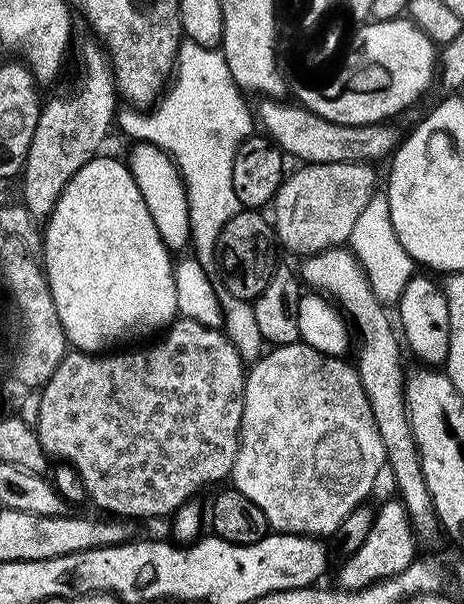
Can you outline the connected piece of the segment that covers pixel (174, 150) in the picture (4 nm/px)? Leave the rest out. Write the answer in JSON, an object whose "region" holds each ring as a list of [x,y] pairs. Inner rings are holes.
{"region":[[[187,39],[181,40],[180,50],[176,52],[176,67],[170,84],[163,90],[156,104],[147,111],[136,107],[124,107],[116,114],[115,124],[131,140],[136,143],[153,145],[167,153],[184,180],[184,190],[188,200],[188,231],[190,234],[190,249],[196,261],[209,275],[217,272],[216,244],[218,235],[222,235],[222,227],[234,219],[241,205],[238,195],[234,195],[234,183],[230,179],[230,167],[234,167],[234,151],[248,138],[244,134],[244,117],[250,112],[250,107],[244,103],[245,94],[234,83],[230,75],[230,67],[226,67],[226,59],[219,48],[207,49],[198,43]]]}

